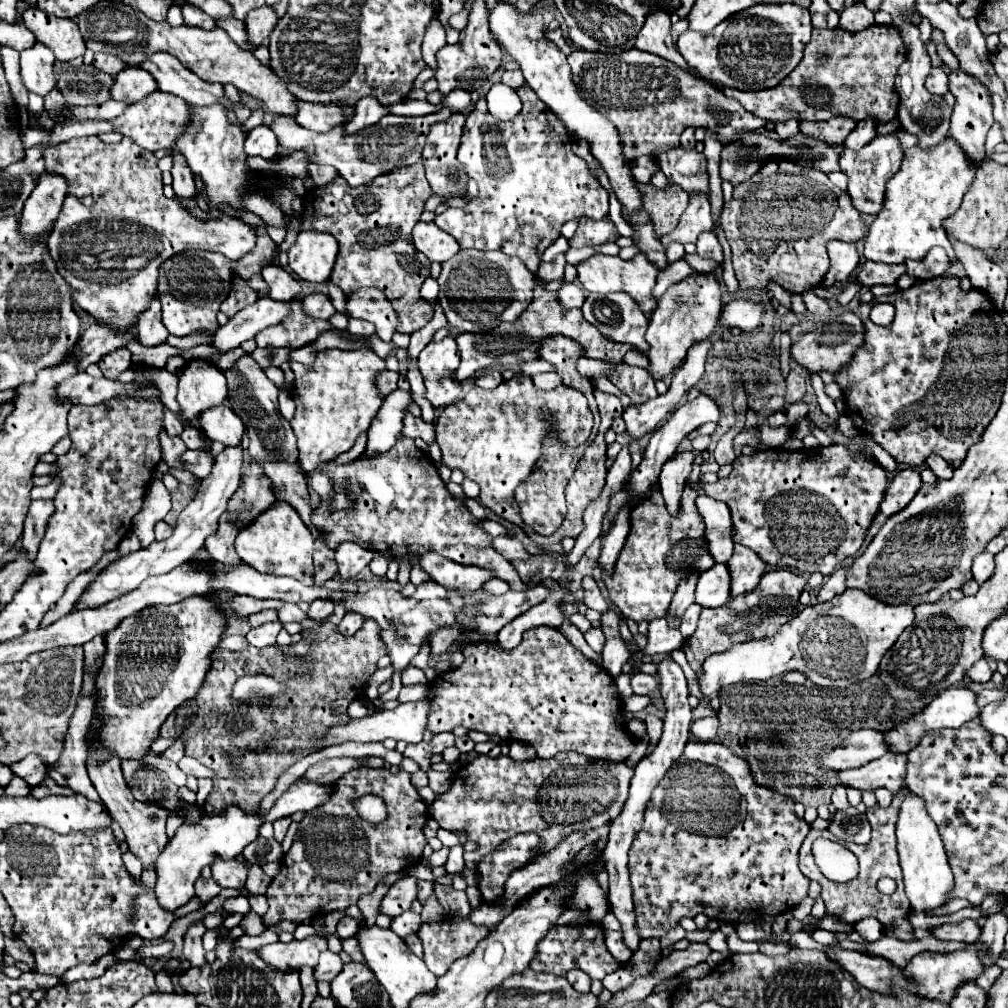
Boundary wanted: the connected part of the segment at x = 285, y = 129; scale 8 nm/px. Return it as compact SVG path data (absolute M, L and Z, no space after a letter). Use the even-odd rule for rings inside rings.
M386 115L376 127L376 137L372 139L356 139L352 135L344 135L344 127L334 127L328 133L314 133L296 123L292 117L276 117L272 121L272 131L278 137L278 143L282 145L284 153L304 151L308 163L320 163L320 165L332 165L340 177L348 181L350 187L358 187L360 183L372 181L376 175L388 173L396 167L412 165L420 161L420 151L424 147L424 135L428 135L428 127L434 123L434 115L426 117L394 117ZM380 125L390 125L382 129ZM404 141L404 143L402 143Z

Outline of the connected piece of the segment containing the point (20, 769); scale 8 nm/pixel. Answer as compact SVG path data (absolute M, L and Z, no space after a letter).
M28 755L22 761L12 763L10 769L14 775L24 779L30 787L36 787L48 775L48 769L44 767L44 763L40 763L40 759L36 759L36 755Z

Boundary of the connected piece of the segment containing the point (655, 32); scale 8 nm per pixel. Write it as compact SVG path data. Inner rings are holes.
M652 11L646 15L644 27L640 29L638 37L636 37L636 49L640 51L648 51L648 53L656 53L672 63L676 63L682 69L690 67L684 63L682 55L678 53L678 49L672 43L670 37L670 13L666 11Z

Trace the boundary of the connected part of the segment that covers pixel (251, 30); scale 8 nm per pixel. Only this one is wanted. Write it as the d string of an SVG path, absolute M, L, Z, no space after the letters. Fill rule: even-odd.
M264 5L258 7L254 11L248 13L248 17L244 19L246 25L246 33L248 33L248 43L254 47L260 47L262 41L272 33L272 29L276 27L276 15L272 15L272 7Z

